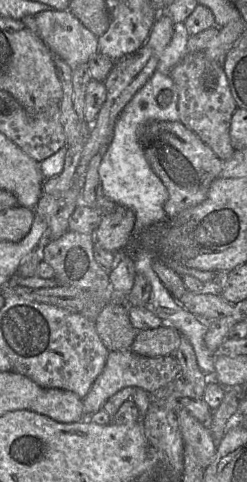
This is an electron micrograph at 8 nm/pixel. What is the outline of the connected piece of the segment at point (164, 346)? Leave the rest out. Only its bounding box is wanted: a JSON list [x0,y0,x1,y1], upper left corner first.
[130,326,181,357]

